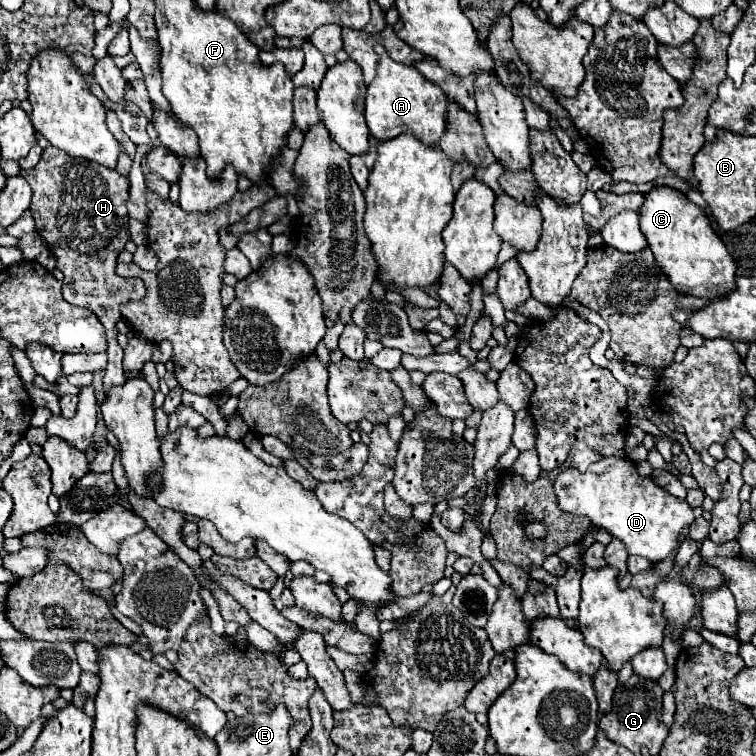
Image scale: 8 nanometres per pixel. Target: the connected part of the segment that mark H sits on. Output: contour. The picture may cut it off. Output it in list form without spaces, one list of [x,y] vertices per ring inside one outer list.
[[[54,146],[44,148],[38,166],[22,170],[22,176],[34,190],[30,210],[36,220],[36,232],[44,238],[48,250],[56,254],[56,268],[64,274],[62,292],[66,302],[88,308],[106,328],[108,366],[104,370],[104,390],[108,392],[124,380],[122,348],[116,342],[120,304],[144,294],[144,288],[136,288],[134,280],[124,280],[114,272],[116,258],[130,240],[130,216],[126,210],[130,182],[116,170],[86,158],[72,158]]]

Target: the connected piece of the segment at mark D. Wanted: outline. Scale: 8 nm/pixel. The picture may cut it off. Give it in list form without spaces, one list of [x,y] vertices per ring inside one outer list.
[[[604,456],[590,464],[582,474],[576,468],[566,468],[554,478],[558,508],[572,516],[586,516],[592,526],[608,530],[622,540],[628,554],[644,556],[650,562],[662,562],[678,544],[678,534],[694,522],[692,508],[686,500],[678,500],[648,476],[640,476],[636,466],[626,456]]]

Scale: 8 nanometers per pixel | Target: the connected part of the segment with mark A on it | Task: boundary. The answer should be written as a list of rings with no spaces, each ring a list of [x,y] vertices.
[[[376,44],[374,52],[378,54],[378,68],[374,80],[366,86],[366,122],[372,136],[382,142],[410,130],[424,144],[436,144],[446,130],[446,94],[414,66],[394,62],[382,44]]]

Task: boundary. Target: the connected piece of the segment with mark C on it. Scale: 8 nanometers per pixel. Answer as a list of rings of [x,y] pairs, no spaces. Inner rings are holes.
[[[654,186],[648,194],[644,194],[644,204],[638,210],[638,220],[658,266],[678,292],[716,300],[734,290],[736,266],[732,256],[712,230],[706,212],[690,202],[682,192],[670,186]]]

